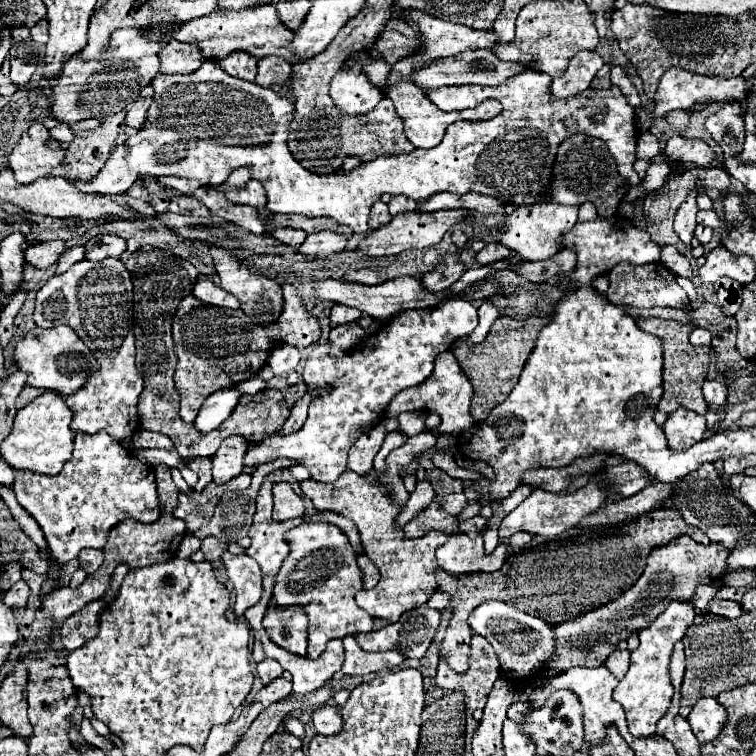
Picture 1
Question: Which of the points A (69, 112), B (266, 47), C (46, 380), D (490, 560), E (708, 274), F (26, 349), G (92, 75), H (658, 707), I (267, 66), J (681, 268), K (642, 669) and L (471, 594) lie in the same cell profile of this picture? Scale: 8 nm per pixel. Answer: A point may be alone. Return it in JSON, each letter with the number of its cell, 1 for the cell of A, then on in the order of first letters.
{"A":1,"B":2,"C":3,"D":4,"E":5,"F":3,"G":1,"H":6,"I":7,"J":8,"K":6,"L":9}

